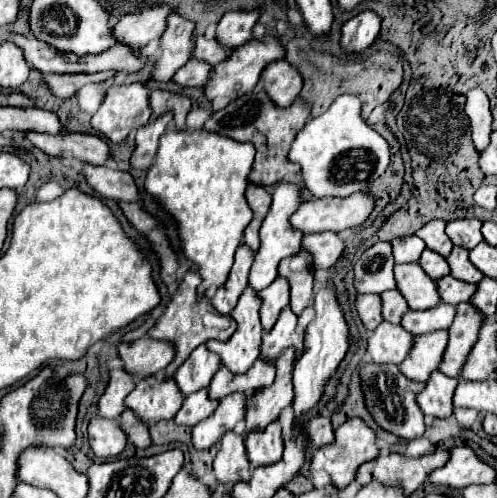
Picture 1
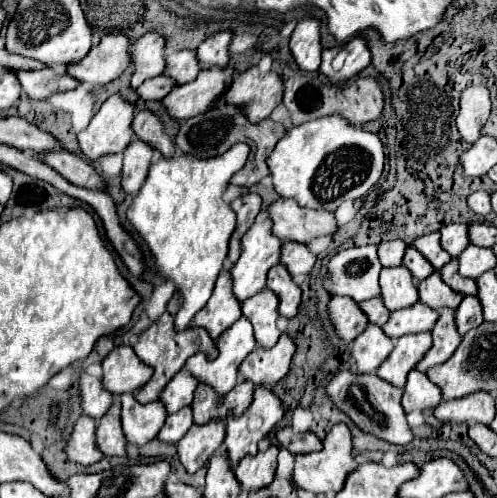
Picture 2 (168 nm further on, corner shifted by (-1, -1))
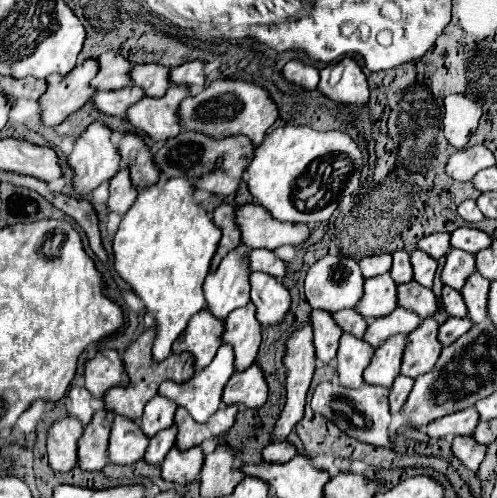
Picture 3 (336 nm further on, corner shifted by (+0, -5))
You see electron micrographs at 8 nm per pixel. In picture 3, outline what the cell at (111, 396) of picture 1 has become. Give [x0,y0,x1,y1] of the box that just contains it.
[64,386,94,424]

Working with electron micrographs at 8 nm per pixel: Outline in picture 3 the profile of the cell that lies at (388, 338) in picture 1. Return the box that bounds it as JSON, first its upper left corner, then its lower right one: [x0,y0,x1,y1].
[336,334,374,388]

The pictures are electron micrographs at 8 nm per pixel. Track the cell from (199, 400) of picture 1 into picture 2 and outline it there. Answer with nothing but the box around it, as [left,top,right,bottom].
[157,406,193,442]

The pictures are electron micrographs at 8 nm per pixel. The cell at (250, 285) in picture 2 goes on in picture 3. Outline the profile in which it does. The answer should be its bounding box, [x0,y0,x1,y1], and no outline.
[202,252,250,320]

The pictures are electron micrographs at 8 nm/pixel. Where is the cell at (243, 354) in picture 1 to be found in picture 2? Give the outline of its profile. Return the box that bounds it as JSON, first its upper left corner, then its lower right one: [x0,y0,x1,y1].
[185,316,257,394]

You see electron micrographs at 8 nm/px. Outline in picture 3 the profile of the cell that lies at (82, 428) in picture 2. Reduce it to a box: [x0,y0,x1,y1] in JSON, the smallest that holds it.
[46,416,84,472]

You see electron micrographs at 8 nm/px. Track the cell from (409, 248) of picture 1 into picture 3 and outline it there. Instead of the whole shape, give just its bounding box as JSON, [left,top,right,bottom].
[358,254,392,278]

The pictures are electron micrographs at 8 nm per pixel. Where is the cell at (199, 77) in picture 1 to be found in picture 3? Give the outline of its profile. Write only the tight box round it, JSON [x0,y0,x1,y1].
[90,86,142,116]

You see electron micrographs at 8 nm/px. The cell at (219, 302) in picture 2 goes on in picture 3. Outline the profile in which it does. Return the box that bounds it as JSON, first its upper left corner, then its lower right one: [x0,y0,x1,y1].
[172,310,224,372]

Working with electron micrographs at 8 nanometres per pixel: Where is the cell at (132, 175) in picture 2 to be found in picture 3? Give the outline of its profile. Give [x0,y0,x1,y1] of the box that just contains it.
[108,168,138,214]

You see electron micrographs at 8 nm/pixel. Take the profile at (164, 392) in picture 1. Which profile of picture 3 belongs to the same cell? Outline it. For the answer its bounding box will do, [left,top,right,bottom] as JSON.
[108,418,148,466]

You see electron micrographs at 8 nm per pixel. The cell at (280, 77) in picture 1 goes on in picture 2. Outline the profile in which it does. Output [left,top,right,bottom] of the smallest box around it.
[221,66,283,122]

